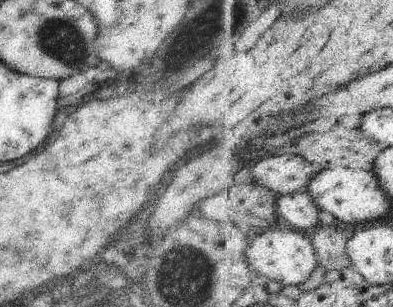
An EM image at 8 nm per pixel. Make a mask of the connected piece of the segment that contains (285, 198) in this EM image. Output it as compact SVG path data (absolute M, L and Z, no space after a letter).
M308 188L294 194L281 195L278 206L279 216L301 231L312 233L322 222L321 208Z

